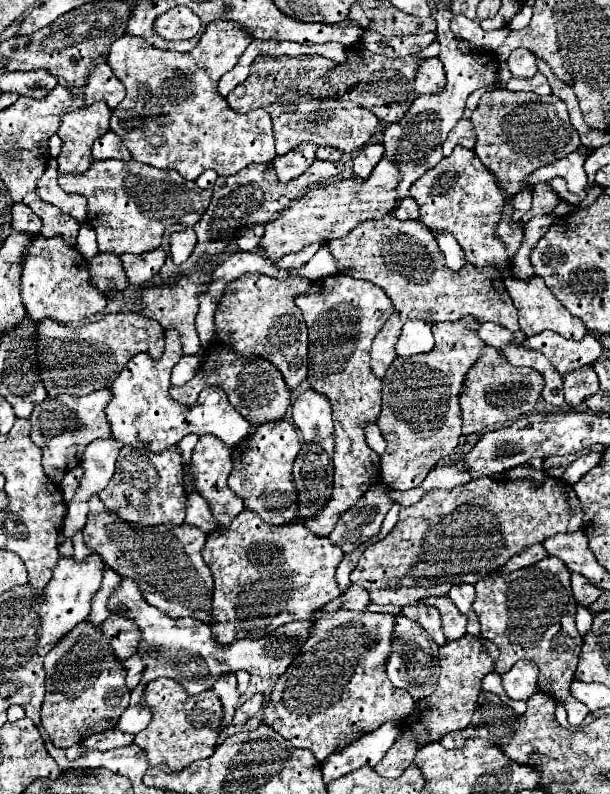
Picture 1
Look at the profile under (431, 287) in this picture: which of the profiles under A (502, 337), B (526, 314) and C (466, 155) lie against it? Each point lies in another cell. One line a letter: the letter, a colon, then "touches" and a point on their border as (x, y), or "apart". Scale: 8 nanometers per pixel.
A: touches (498, 324)
B: touches (512, 301)
C: touches (487, 266)

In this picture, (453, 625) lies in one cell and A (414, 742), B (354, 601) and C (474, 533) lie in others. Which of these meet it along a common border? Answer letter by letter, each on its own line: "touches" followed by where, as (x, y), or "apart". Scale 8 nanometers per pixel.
A: touches (458, 638)
B: apart
C: touches (432, 596)

